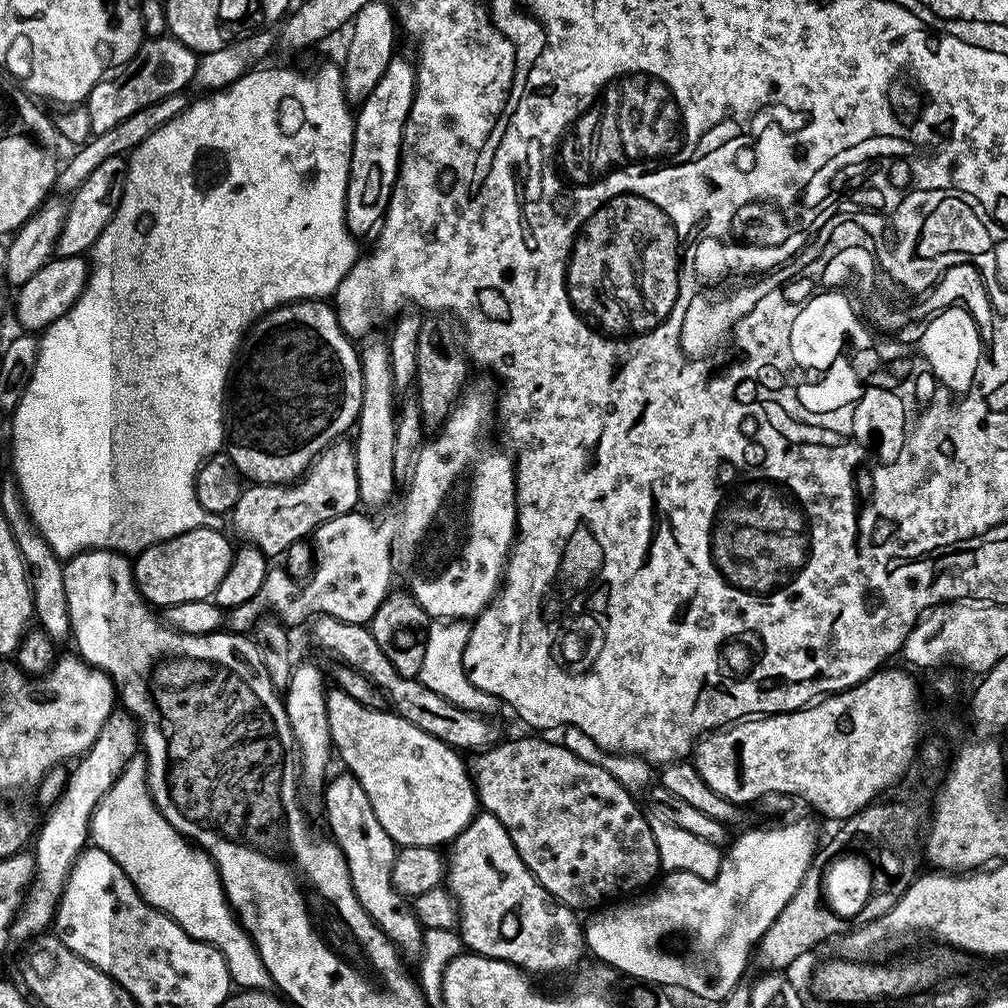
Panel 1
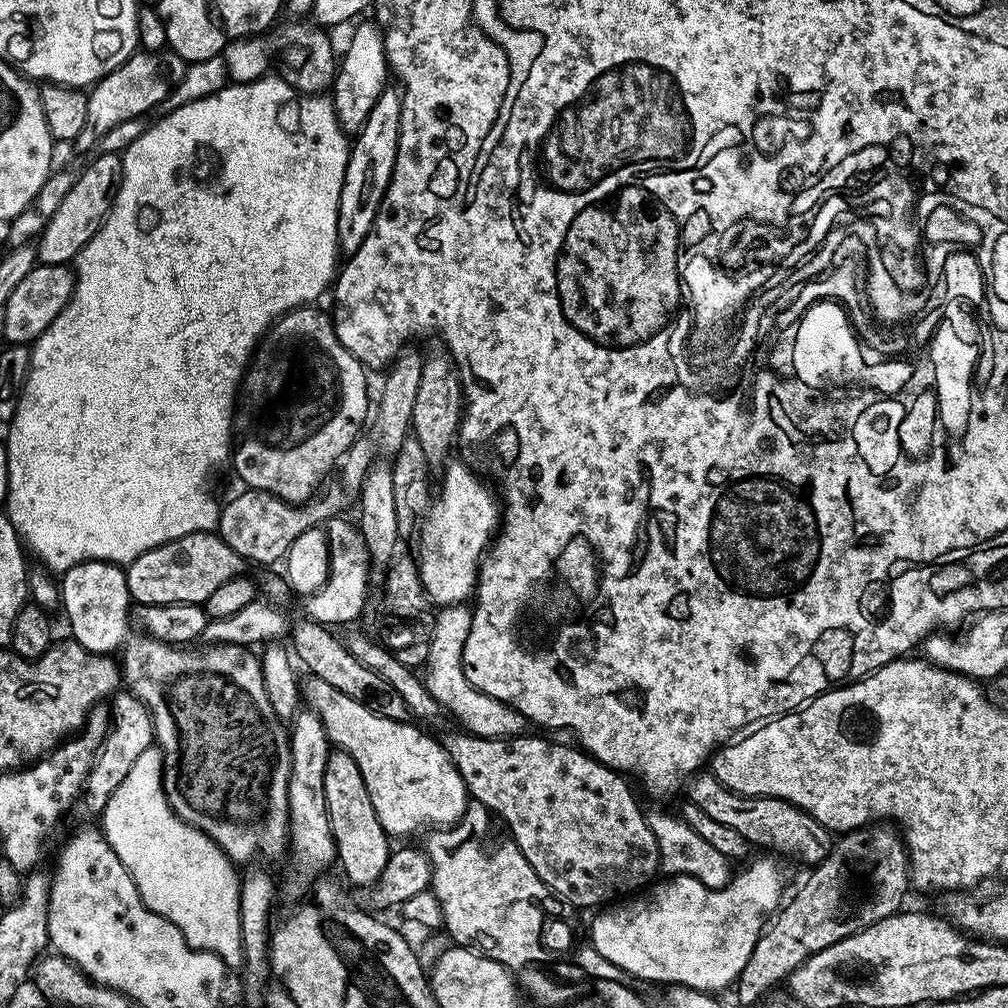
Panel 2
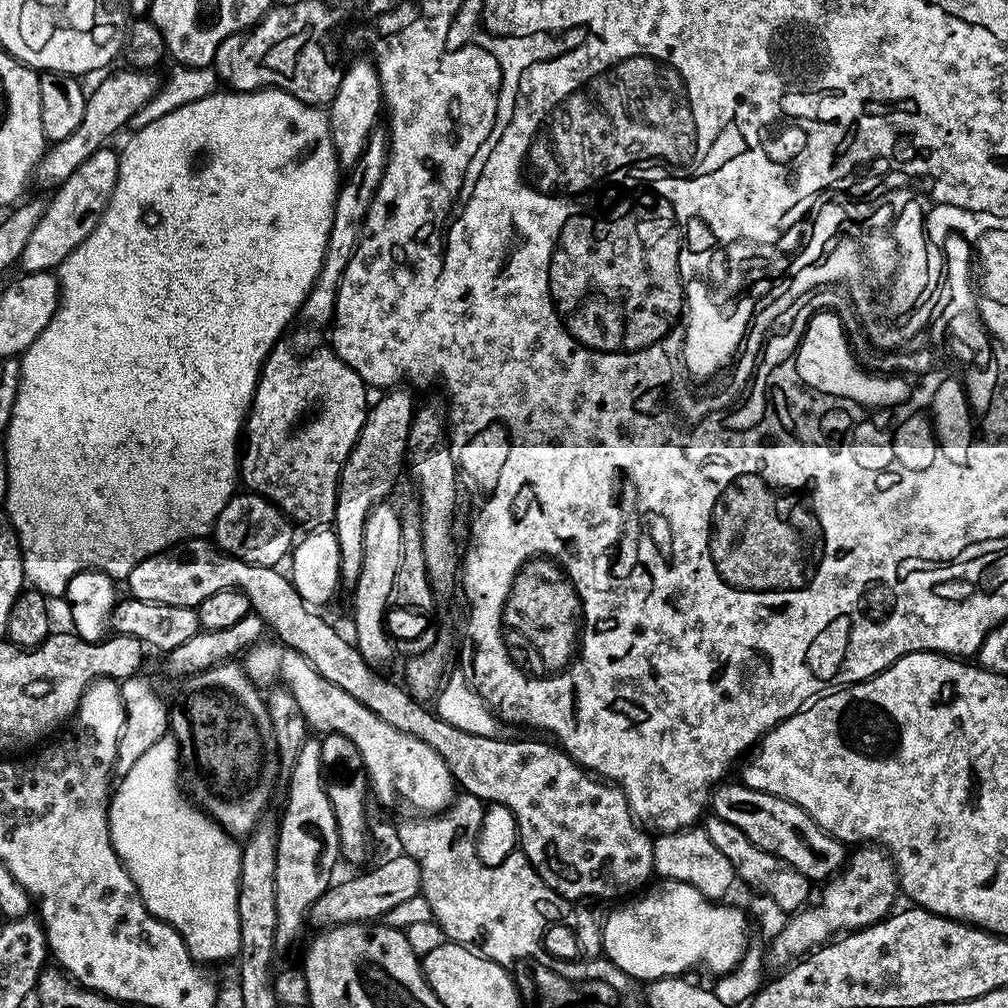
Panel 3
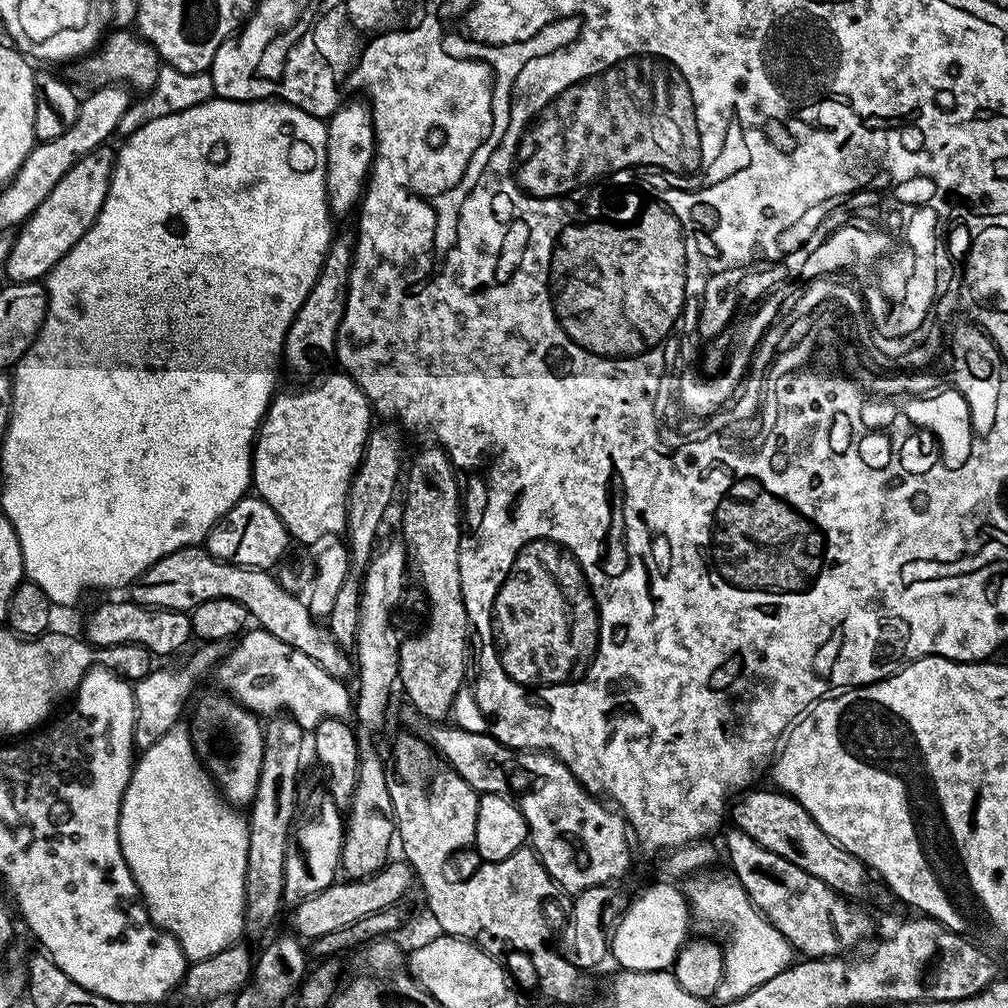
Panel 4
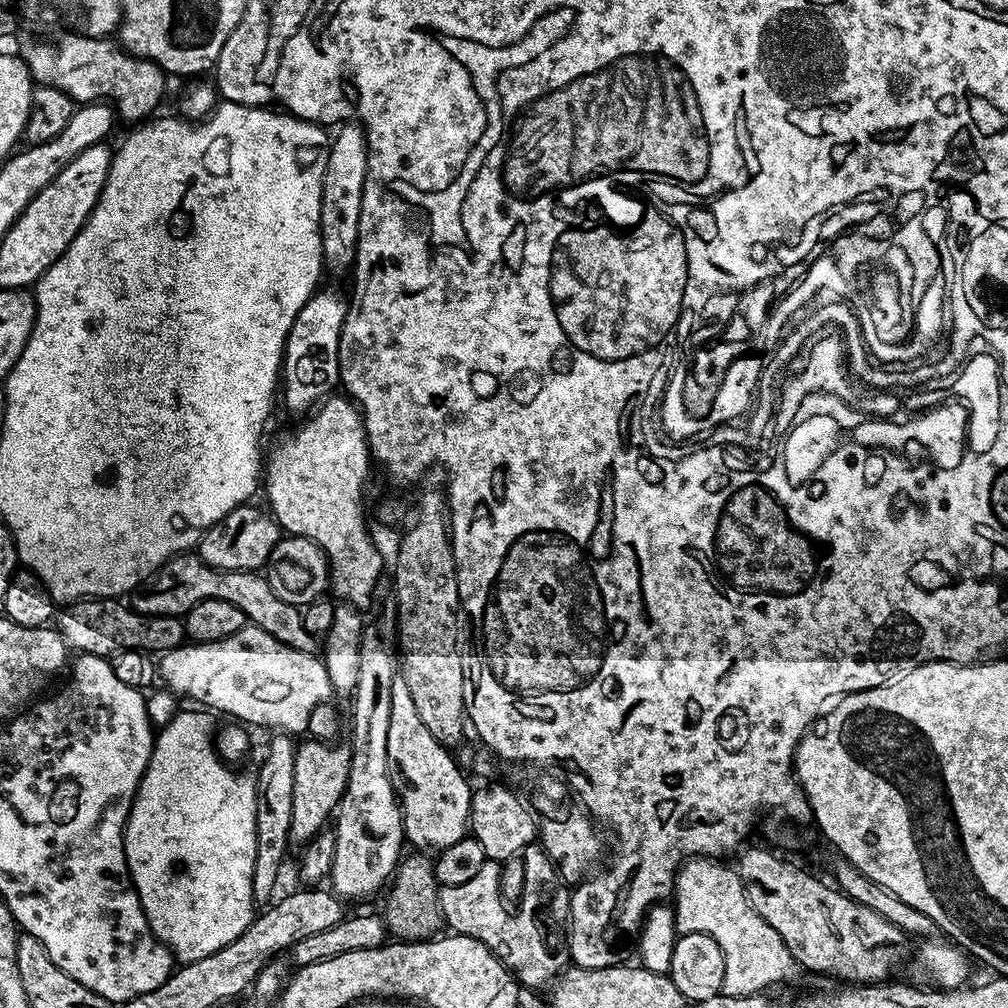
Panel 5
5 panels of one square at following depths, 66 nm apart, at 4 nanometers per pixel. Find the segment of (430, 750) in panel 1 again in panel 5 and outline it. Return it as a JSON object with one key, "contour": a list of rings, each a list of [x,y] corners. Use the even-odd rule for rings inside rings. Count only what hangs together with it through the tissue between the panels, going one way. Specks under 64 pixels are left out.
{"contour":[[[246,626],[238,630],[238,634],[213,644],[188,642],[163,653],[158,660],[158,676],[162,684],[164,680],[163,687],[177,698],[189,696],[192,700],[201,700],[205,704],[201,705],[213,713],[225,712],[233,721],[243,722],[248,726],[257,724],[260,728],[276,728],[272,730],[279,730],[284,734],[307,733],[314,706],[327,704],[334,696],[326,666],[319,655],[294,650],[278,642],[278,638],[266,634],[266,630],[255,626]]]}

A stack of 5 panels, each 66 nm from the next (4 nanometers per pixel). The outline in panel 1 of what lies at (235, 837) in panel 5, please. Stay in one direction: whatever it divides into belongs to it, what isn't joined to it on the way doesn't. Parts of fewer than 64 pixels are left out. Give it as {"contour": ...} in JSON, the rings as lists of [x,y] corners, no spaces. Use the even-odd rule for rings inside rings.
{"contour":[[[137,754],[121,770],[113,785],[92,811],[90,840],[95,847],[102,849],[130,878],[138,894],[152,908],[165,912],[190,938],[206,942],[217,948],[226,962],[228,972],[232,975],[233,985],[244,990],[256,990],[269,983],[268,971],[258,954],[256,944],[244,930],[237,913],[229,904],[216,864],[202,849],[197,848],[191,840],[182,835],[158,811],[152,796],[148,793],[148,765],[143,755]]]}

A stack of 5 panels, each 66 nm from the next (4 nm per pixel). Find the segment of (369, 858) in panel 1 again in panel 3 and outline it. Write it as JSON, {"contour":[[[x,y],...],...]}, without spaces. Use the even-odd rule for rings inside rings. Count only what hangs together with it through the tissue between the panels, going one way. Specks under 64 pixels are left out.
{"contour":[[[329,732],[320,740],[322,746],[322,774],[326,798],[330,798],[330,810],[334,810],[334,822],[338,826],[340,855],[352,864],[360,864],[368,856],[368,806],[370,789],[368,775],[364,772],[362,754],[350,738],[337,732]]]}

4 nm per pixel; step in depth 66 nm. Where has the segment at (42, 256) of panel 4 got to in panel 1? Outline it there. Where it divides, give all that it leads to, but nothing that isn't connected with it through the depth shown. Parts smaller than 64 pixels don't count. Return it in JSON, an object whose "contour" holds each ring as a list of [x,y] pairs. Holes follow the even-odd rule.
{"contour":[[[125,157],[106,158],[106,162],[102,162],[102,166],[82,182],[79,190],[71,193],[67,201],[68,213],[56,239],[56,256],[84,256],[94,247],[102,230],[106,230],[114,209],[120,204],[127,177],[128,161]]]}

